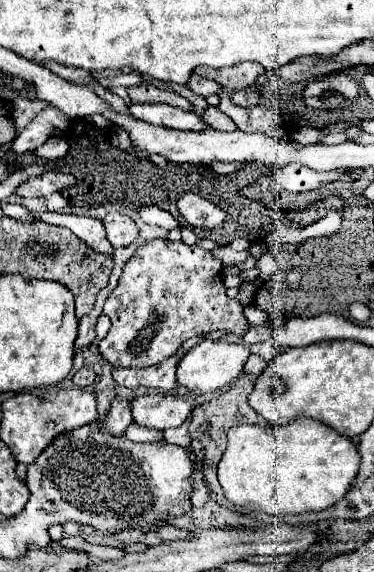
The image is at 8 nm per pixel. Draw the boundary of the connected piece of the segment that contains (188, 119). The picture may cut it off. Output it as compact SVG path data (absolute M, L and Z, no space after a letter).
M132 104L130 114L138 120L144 120L154 126L176 128L176 130L204 130L200 116L186 112L168 104Z

